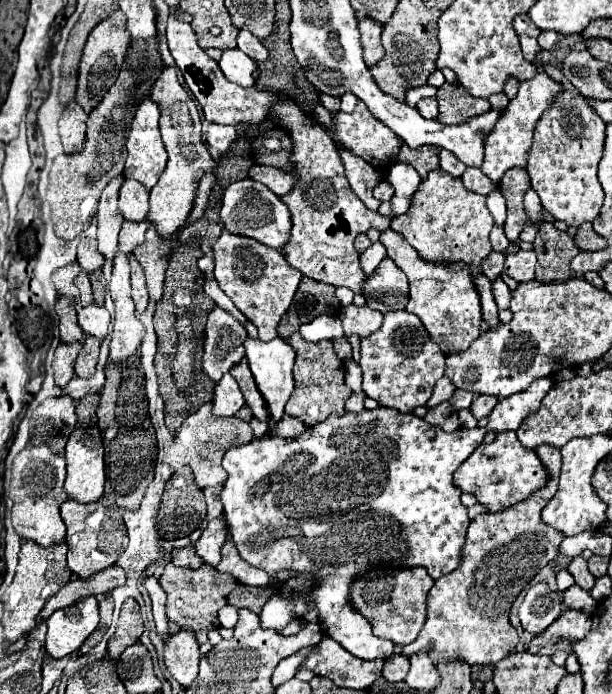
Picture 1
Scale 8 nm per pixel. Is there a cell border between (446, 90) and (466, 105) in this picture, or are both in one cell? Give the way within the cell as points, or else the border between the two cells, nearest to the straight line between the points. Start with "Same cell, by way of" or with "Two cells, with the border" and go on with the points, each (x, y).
Same cell, by way of (456, 99)

